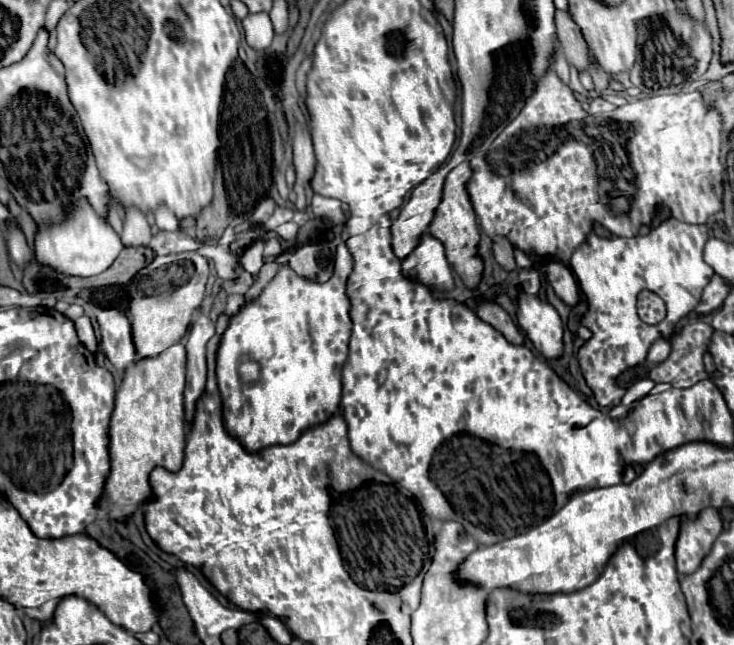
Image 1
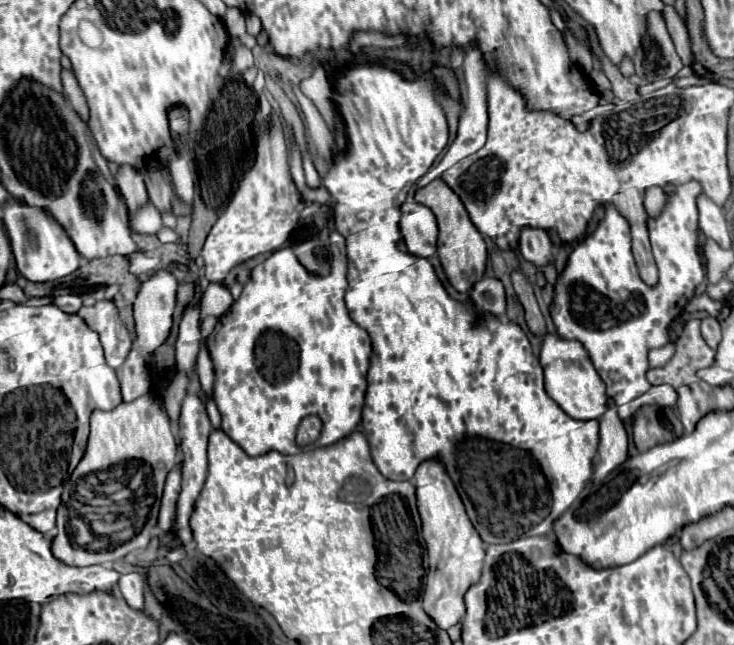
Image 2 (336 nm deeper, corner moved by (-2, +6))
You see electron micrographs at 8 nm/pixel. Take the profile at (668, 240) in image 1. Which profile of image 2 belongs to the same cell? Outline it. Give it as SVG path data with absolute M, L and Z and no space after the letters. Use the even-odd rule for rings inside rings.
M697 182L681 184L673 194L669 194L665 208L657 218L647 218L647 232L653 248L653 256L659 270L659 280L655 286L649 286L641 280L639 270L635 266L631 254L631 230L625 216L621 216L613 204L607 206L605 218L597 224L595 232L583 238L573 252L569 254L563 272L559 274L553 286L553 302L551 302L551 318L557 328L557 334L565 340L577 340L587 350L597 374L607 384L607 396L615 404L627 404L641 394L645 394L651 384L645 380L645 372L649 370L647 352L653 348L661 348L669 342L669 326L681 314L681 296L683 304L687 304L695 292L695 288L705 278L705 264L701 260L701 242L699 242L699 226L697 226L697 196L701 194L701 186Z

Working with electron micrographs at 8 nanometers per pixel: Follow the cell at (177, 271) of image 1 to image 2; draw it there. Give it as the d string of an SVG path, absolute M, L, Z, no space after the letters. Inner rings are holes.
M167 270L155 272L149 280L141 284L139 296L133 304L135 310L135 342L133 342L133 352L127 356L125 364L117 370L119 382L121 382L121 396L123 402L131 402L151 390L151 372L149 364L153 360L153 352L165 342L171 330L171 314L175 306L175 294L177 294L177 280L173 274Z

